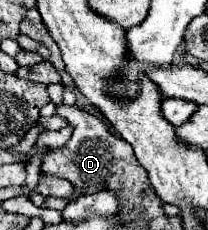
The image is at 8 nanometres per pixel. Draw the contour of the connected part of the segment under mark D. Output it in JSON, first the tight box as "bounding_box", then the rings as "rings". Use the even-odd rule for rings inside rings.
{"bounding_box":[41,104,149,210],"rings":[[[59,104],[55,108],[55,114],[63,116],[73,126],[73,134],[65,146],[55,148],[43,156],[41,174],[65,178],[75,188],[83,190],[83,194],[97,194],[101,190],[111,190],[117,194],[121,208],[129,208],[129,210],[139,208],[143,194],[149,190],[149,178],[145,168],[137,162],[131,146],[123,138],[111,134],[97,116],[77,106]],[[111,152],[115,154],[111,156]]]}

